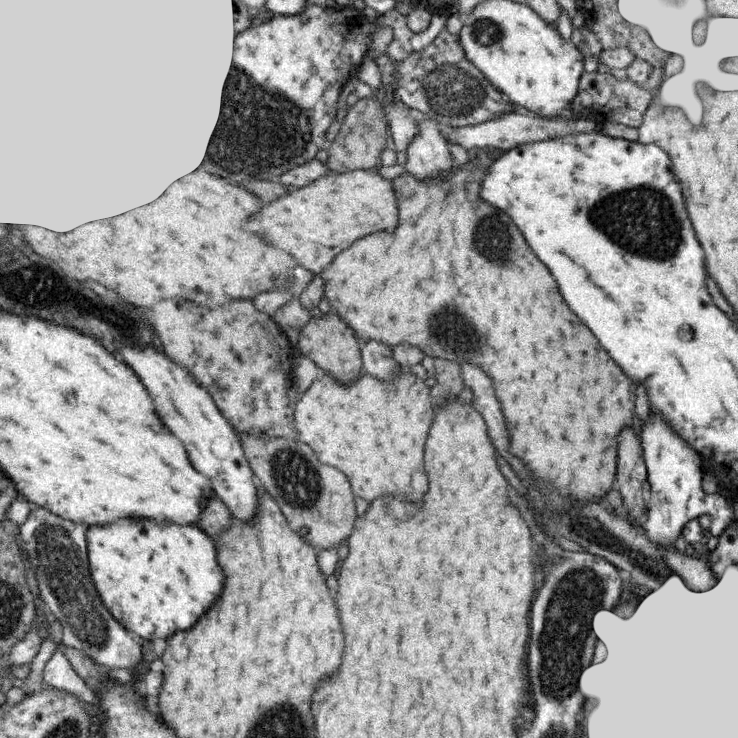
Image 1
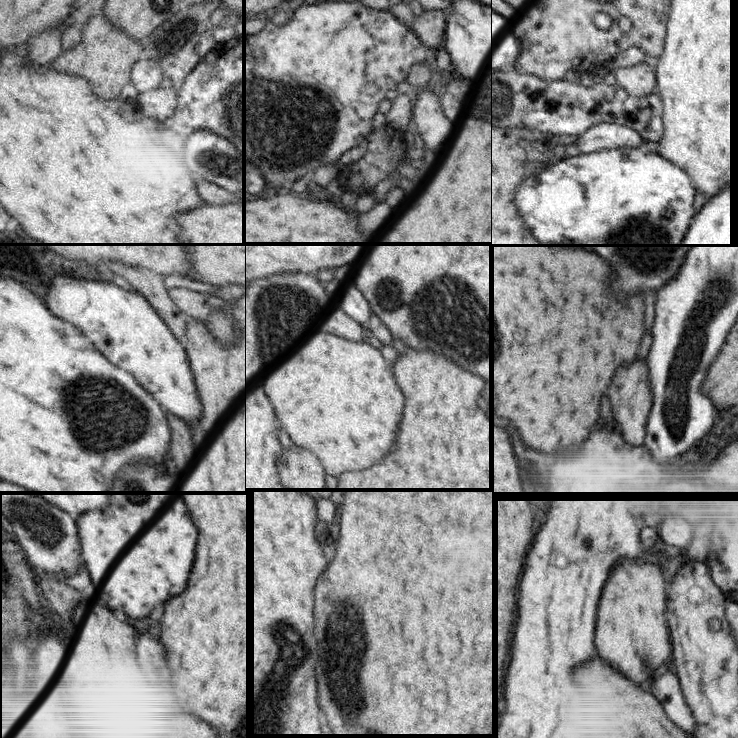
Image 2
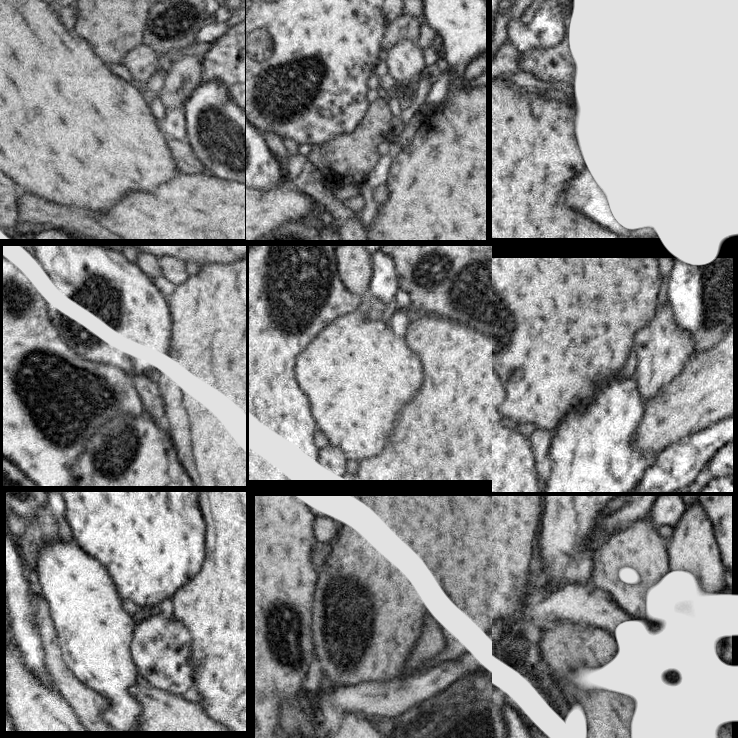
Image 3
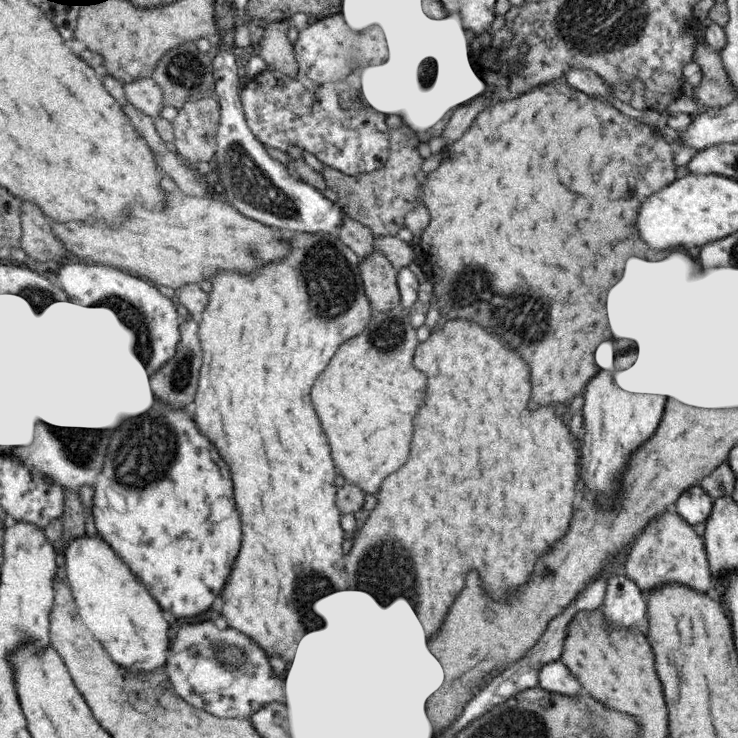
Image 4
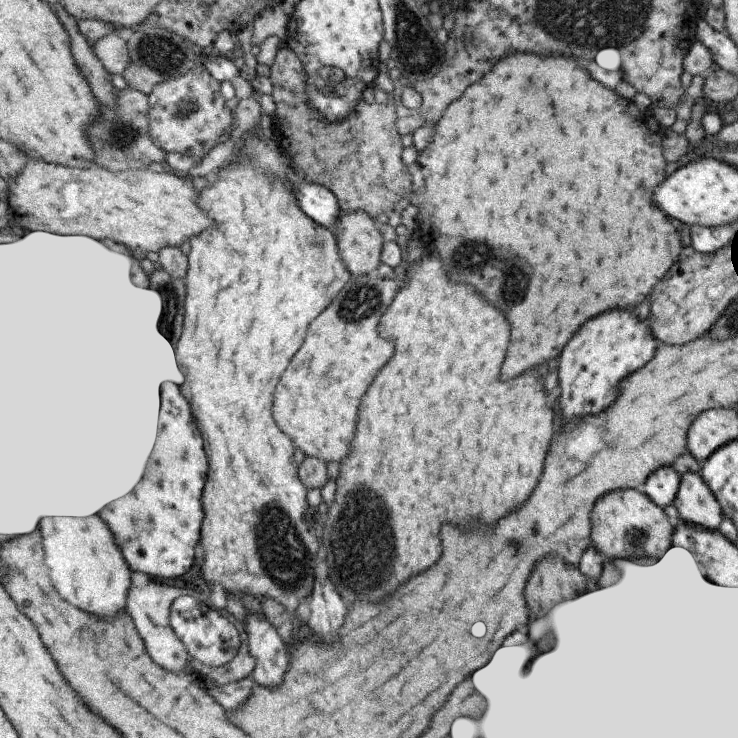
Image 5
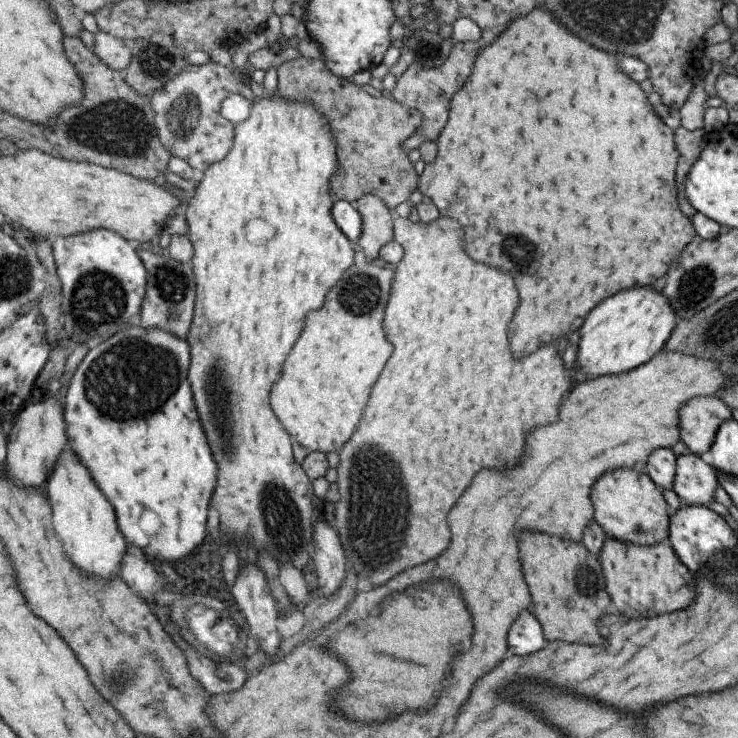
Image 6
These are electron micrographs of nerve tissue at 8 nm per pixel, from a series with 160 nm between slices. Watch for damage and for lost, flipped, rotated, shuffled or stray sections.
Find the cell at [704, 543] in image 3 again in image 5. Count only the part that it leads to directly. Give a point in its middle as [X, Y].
[694, 503]

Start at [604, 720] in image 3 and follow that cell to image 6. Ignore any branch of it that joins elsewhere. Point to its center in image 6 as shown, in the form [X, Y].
[568, 593]

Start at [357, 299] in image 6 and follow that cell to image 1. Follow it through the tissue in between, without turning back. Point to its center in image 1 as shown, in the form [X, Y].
[374, 431]

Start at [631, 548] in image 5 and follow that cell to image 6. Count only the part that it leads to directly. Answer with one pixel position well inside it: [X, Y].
[627, 504]

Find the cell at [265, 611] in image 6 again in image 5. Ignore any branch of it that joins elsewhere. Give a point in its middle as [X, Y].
[270, 655]

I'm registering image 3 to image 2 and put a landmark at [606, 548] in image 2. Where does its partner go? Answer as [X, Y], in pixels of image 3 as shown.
[606, 539]

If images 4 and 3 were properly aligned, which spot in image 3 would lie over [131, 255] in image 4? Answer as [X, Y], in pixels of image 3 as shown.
[110, 215]

